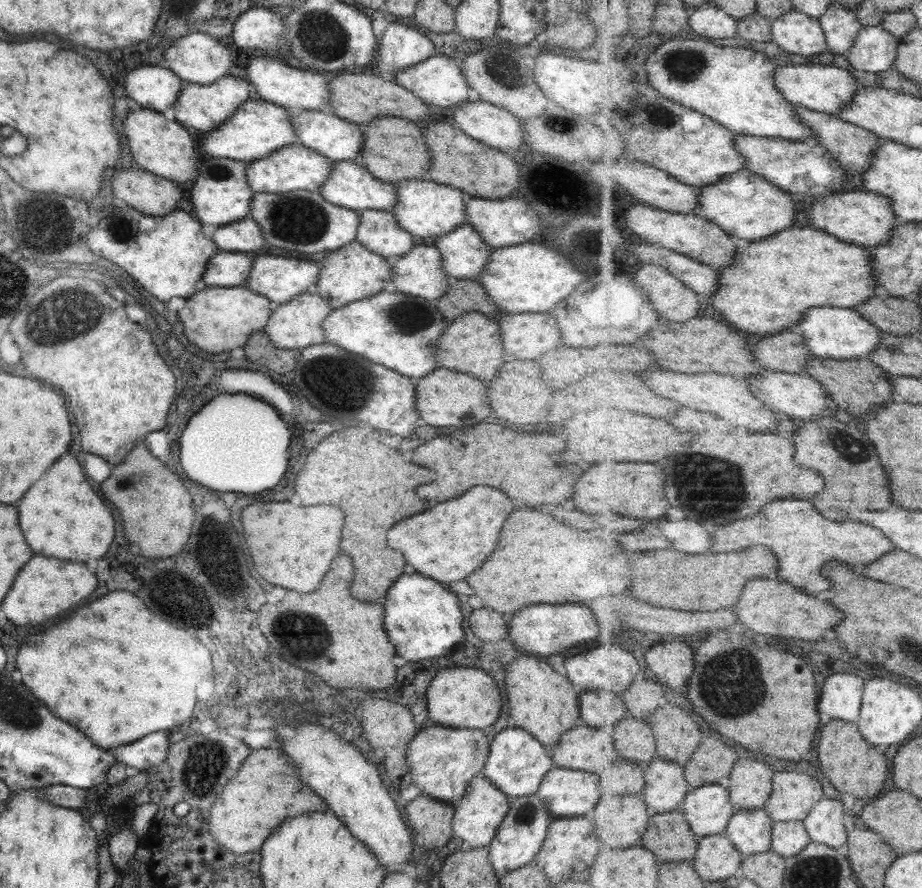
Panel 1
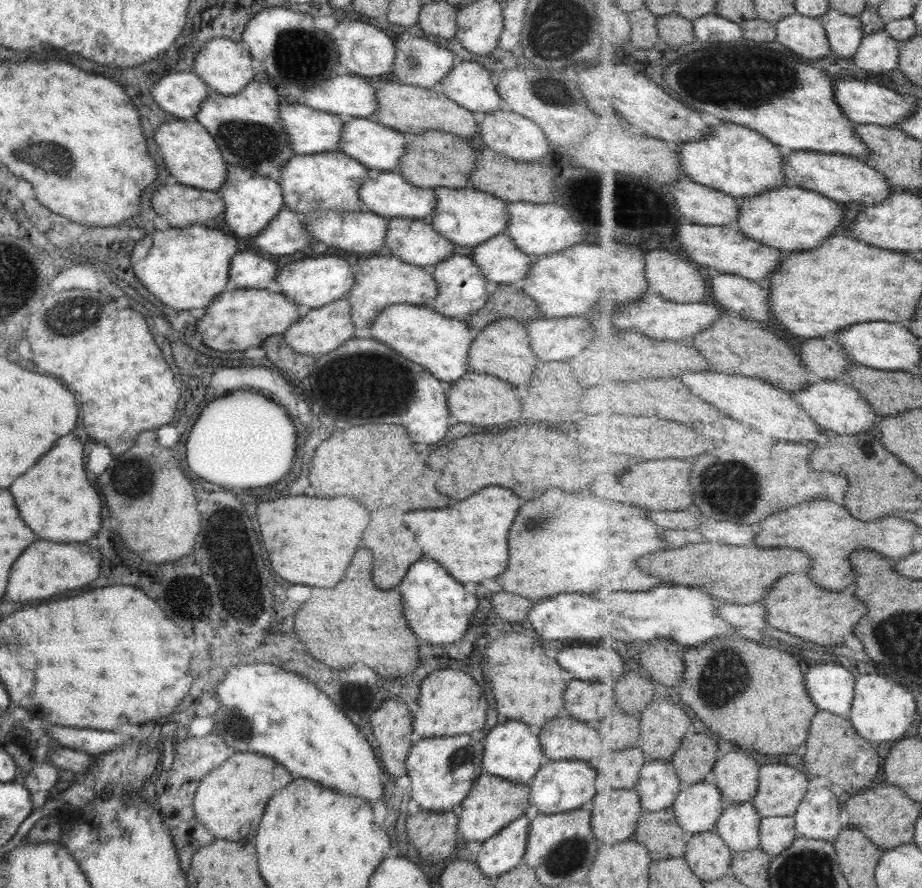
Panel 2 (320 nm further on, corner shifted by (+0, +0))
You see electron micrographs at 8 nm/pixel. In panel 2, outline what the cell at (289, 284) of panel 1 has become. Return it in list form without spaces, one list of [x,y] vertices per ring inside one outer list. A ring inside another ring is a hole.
[[[336,256],[304,258],[280,267],[275,282],[280,285],[280,292],[296,305],[305,304],[309,308],[319,308],[334,300],[344,298],[354,283],[354,274],[347,261]]]

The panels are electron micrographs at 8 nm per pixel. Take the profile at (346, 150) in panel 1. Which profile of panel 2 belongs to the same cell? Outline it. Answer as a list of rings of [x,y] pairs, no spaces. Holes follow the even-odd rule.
[[[349,117],[343,120],[342,133],[337,145],[339,151],[372,172],[396,172],[398,162],[403,157],[403,148],[405,148],[408,141],[407,136],[385,128],[384,125],[377,124],[373,120]]]

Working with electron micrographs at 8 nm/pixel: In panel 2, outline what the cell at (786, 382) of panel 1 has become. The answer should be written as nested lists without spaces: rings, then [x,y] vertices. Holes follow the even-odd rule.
[[[814,378],[806,388],[799,391],[799,394],[794,397],[801,405],[801,408],[805,408],[807,414],[812,416],[813,420],[817,420],[817,424],[821,424],[823,428],[835,430],[837,434],[853,436],[853,434],[861,434],[861,430],[867,432],[867,430],[871,430],[875,426],[875,422],[880,416],[851,382],[845,384]]]

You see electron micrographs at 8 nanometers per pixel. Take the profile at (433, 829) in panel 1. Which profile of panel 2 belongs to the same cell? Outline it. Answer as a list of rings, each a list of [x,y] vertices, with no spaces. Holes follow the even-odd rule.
[[[419,809],[415,815],[408,815],[405,830],[423,860],[439,862],[454,853],[457,822],[457,811],[431,814]]]

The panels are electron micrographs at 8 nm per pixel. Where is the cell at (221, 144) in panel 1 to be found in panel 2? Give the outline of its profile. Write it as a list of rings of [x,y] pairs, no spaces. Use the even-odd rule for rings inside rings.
[[[299,104],[281,106],[277,117],[295,154],[310,155],[338,150],[344,118]]]

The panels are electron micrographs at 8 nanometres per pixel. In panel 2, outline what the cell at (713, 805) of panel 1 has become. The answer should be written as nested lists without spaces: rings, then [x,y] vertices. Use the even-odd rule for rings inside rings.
[[[701,781],[681,791],[671,809],[688,834],[715,831],[727,801],[716,784]]]

